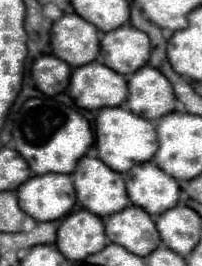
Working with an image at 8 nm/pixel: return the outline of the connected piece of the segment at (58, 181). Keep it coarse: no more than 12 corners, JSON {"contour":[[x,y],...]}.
{"contour":[[67,174],[31,176],[17,198],[39,222],[61,220],[75,204]]}

